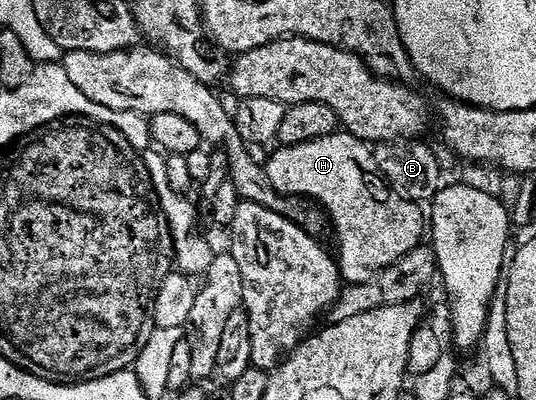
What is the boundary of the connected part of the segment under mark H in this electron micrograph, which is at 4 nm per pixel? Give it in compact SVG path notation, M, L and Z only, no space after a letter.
M335 134L321 136L319 140L312 142L282 146L277 150L279 152L264 164L272 186L283 196L299 198L311 196L326 207L327 214L334 219L334 232L338 235L338 252L336 251L338 270L342 273L346 284L368 282L375 272L392 266L400 258L404 258L404 254L408 254L423 243L422 231L427 231L428 228L423 209L421 212L418 209L421 207L415 201L405 200L386 183L378 171L376 158L367 141L357 140L349 134Z

